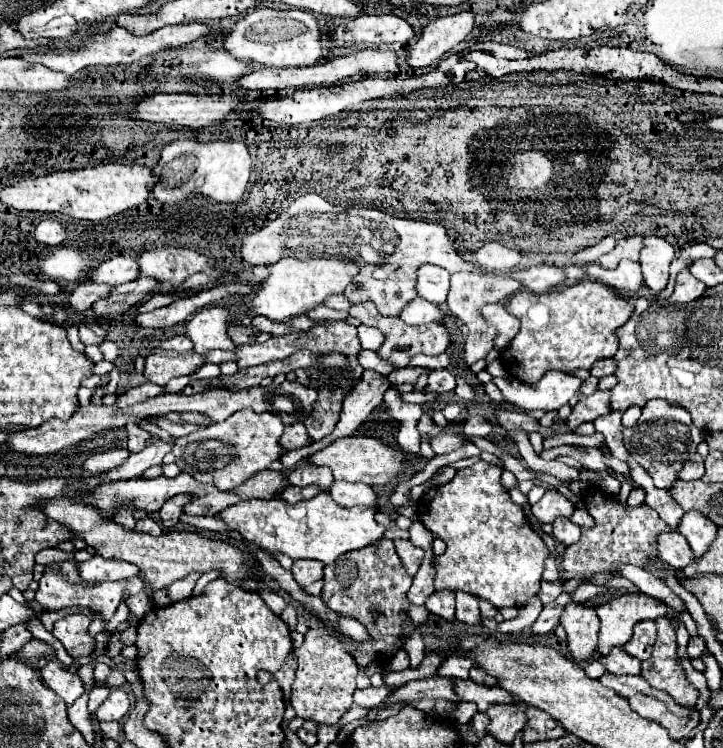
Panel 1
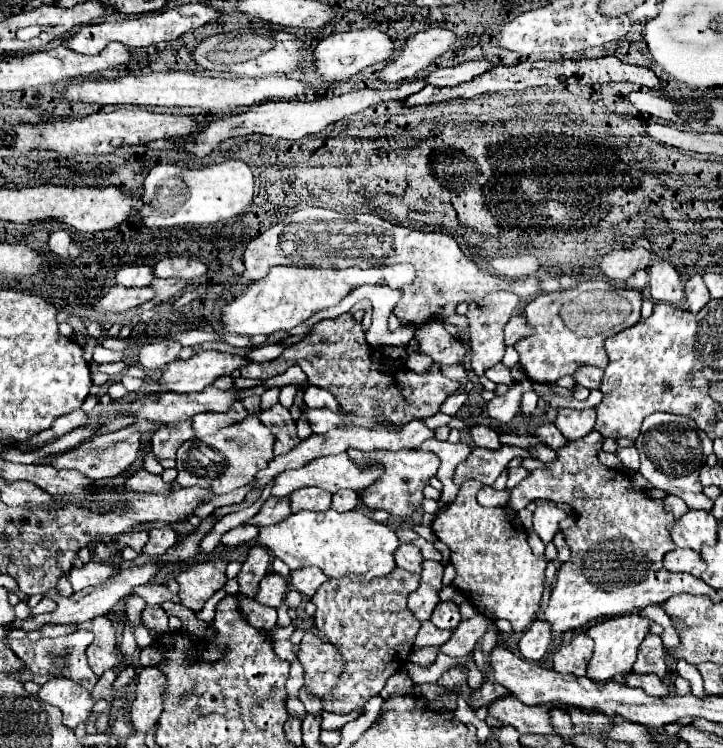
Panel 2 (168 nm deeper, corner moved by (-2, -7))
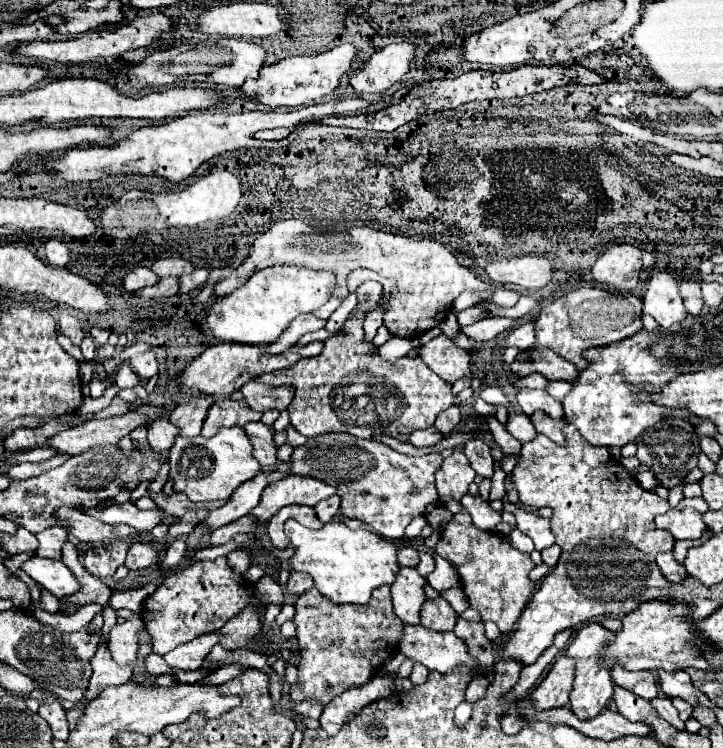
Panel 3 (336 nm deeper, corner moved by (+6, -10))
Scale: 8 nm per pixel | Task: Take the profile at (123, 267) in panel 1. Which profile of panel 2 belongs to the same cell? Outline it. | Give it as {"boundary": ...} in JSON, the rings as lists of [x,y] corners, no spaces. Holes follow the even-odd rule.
{"boundary":[[[124,266],[118,270],[118,274],[114,276],[116,284],[132,288],[132,286],[148,286],[152,282],[154,274],[150,266]]]}

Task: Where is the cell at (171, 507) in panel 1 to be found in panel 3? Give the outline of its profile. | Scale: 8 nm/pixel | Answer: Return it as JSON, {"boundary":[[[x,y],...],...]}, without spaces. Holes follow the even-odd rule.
{"boundary":[[[132,543],[132,547],[128,549],[128,557],[124,561],[124,565],[130,571],[140,571],[140,569],[148,569],[156,563],[158,559],[158,551],[148,545],[148,543]]]}

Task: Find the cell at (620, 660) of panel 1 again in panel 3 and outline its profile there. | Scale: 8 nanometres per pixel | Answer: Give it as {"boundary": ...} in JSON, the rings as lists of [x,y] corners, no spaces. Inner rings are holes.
{"boundary":[[[656,697],[654,701],[654,707],[656,707],[656,711],[658,711],[658,715],[662,717],[662,719],[666,719],[676,731],[684,731],[686,727],[684,727],[684,723],[680,721],[680,717],[678,717],[678,711],[676,711],[676,707],[672,705],[672,701],[668,699],[668,697]]]}

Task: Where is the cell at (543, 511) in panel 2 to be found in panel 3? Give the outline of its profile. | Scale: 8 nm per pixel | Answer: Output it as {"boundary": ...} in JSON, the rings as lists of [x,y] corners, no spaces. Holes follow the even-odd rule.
{"boundary":[[[516,509],[514,515],[516,515],[516,527],[534,541],[538,551],[554,545],[554,533],[550,531],[548,519],[538,517],[536,511],[524,511],[524,509]]]}

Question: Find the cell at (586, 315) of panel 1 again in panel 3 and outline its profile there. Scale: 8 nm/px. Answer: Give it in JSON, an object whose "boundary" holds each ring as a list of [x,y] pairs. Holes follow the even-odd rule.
{"boundary":[[[594,287],[576,289],[546,305],[536,323],[536,345],[548,347],[578,369],[586,367],[582,353],[590,347],[606,347],[628,339],[642,329],[642,299],[636,295],[614,295]]]}

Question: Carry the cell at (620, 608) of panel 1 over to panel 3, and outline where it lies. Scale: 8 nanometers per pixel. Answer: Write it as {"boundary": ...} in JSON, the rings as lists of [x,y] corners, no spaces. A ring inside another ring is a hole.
{"boundary":[[[598,623],[582,625],[566,651],[566,657],[572,657],[576,661],[574,685],[570,691],[570,711],[582,721],[594,719],[610,701],[610,695],[614,689],[614,683],[610,681],[610,671],[602,671],[602,667],[598,667],[598,647],[602,647],[602,643],[610,639],[610,635],[614,635],[614,631],[608,631]]]}

